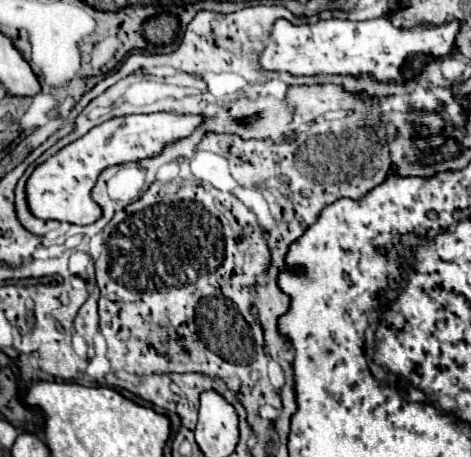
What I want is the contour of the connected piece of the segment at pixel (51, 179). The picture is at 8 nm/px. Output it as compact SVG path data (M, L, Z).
M152 112L152 114L130 114L112 118L92 128L86 136L68 144L32 172L32 176L26 182L26 202L30 212L36 218L60 220L70 224L96 222L98 204L92 200L90 190L94 188L96 178L104 168L114 164L154 158L164 150L164 146L188 138L202 122L204 116L200 114L178 116L172 112Z

